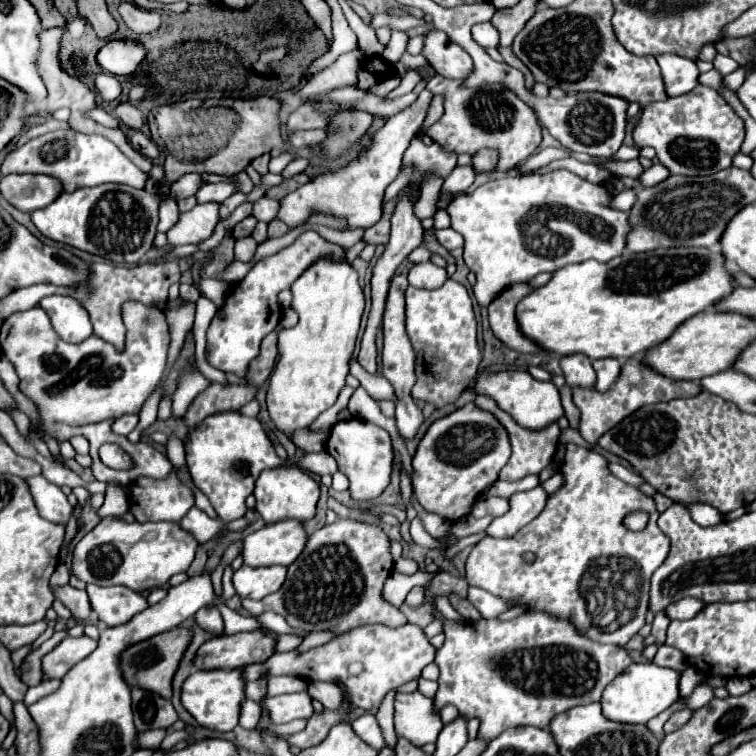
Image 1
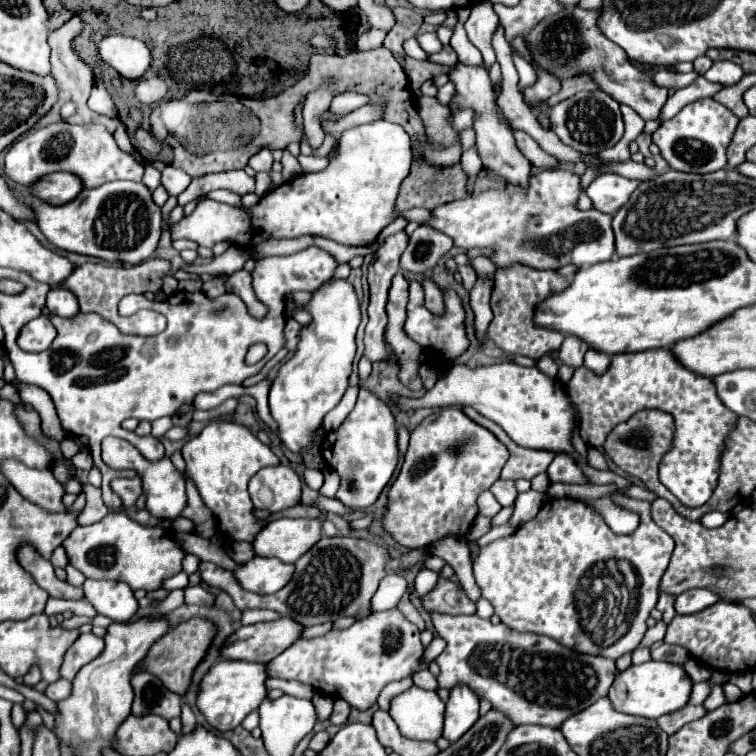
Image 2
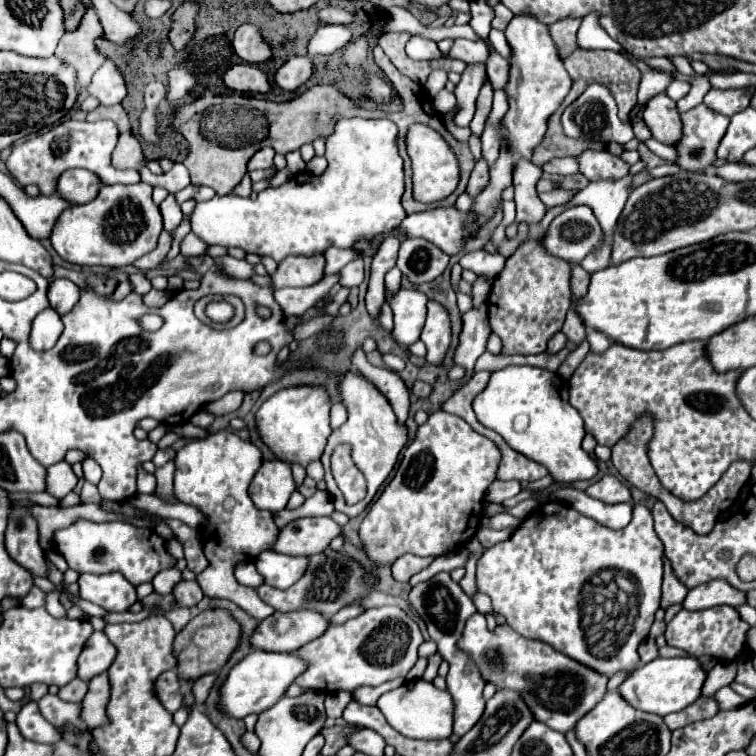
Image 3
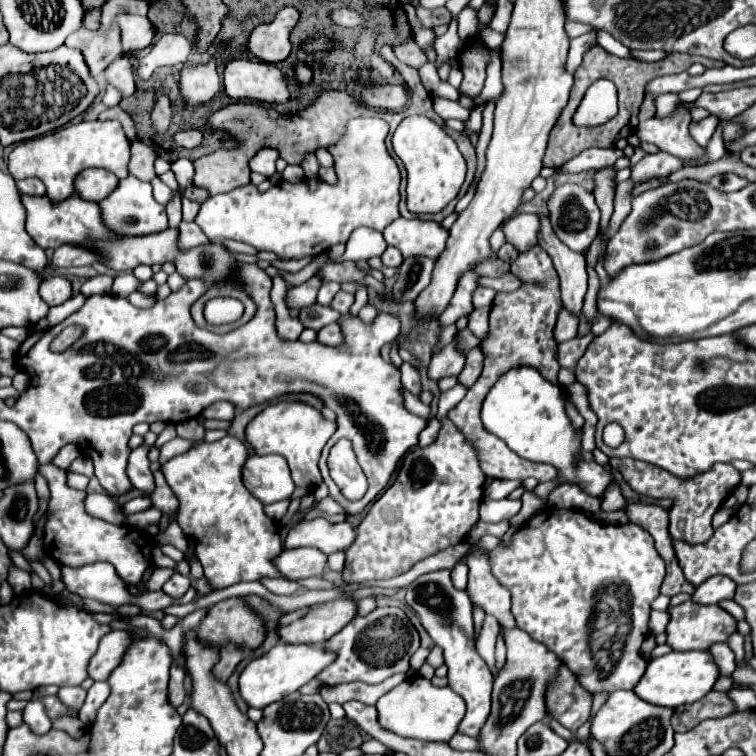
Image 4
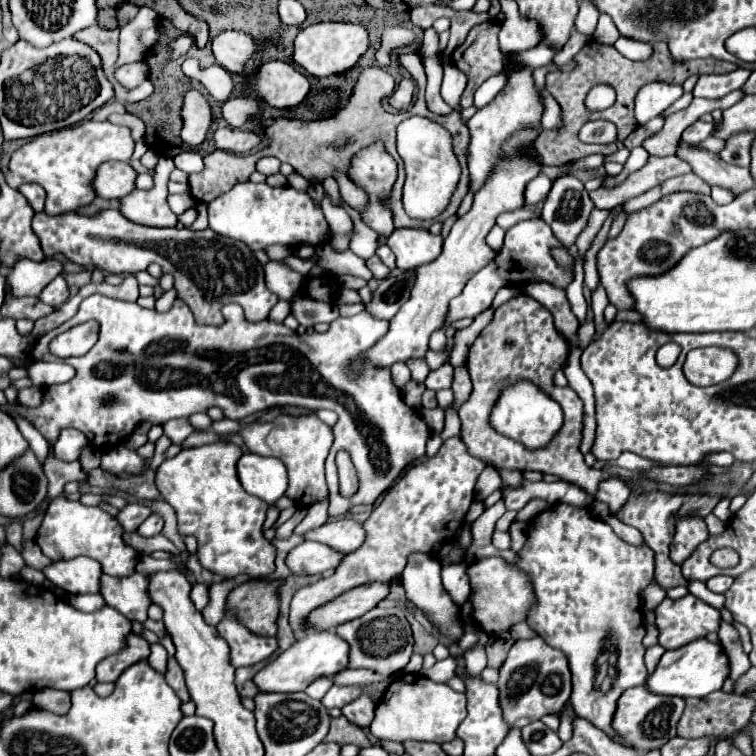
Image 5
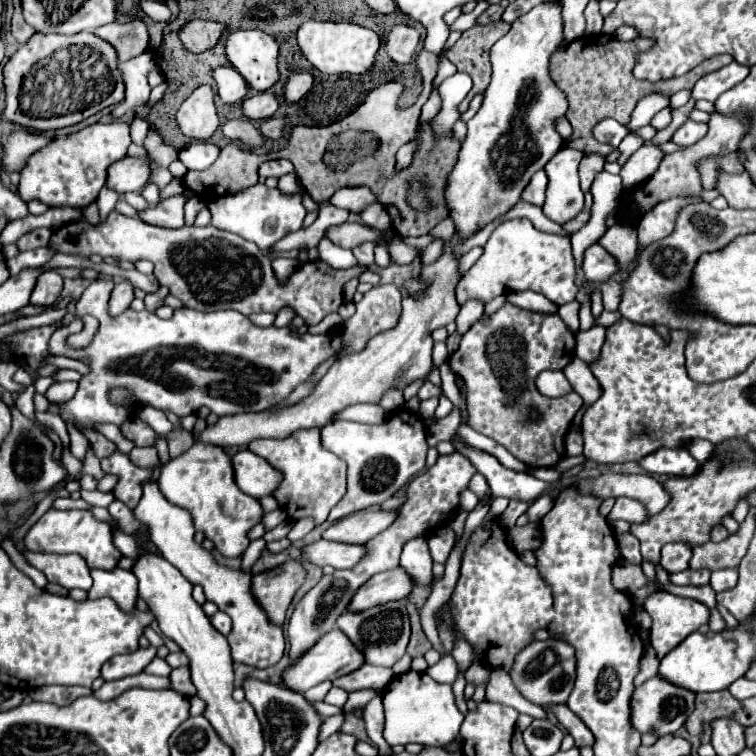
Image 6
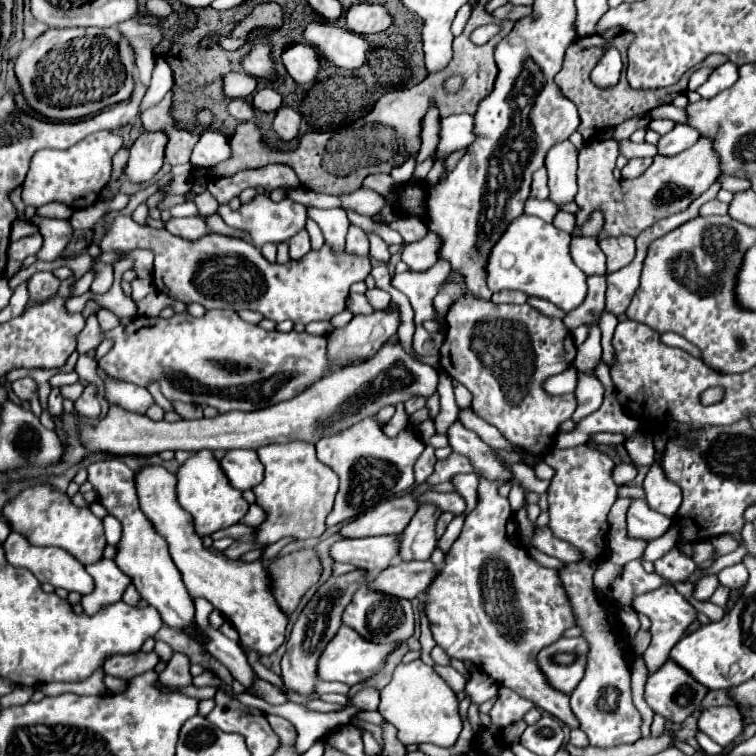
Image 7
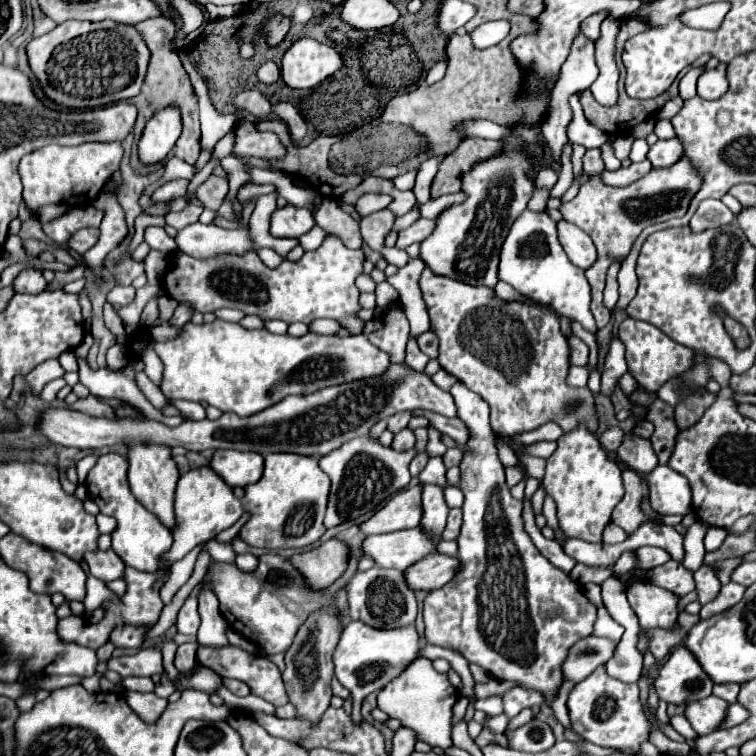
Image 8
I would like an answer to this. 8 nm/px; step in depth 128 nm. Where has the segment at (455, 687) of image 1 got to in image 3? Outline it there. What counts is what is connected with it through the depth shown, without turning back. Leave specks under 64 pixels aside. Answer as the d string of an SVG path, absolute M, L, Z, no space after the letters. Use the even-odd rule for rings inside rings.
M480 612L466 620L458 646L480 668L484 682L492 682L496 690L516 690L524 704L528 704L534 720L544 722L558 732L572 730L576 722L606 694L608 676L580 664L578 660L570 660L566 654L556 652L550 644L520 636L508 624L488 630L486 618Z

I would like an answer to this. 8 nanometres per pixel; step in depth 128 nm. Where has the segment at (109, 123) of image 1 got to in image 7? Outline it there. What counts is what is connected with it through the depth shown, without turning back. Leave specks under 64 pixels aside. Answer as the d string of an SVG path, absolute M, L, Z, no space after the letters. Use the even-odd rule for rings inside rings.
M204 132L192 150L190 164L196 168L212 168L218 162L228 160L230 154L228 140L220 132Z

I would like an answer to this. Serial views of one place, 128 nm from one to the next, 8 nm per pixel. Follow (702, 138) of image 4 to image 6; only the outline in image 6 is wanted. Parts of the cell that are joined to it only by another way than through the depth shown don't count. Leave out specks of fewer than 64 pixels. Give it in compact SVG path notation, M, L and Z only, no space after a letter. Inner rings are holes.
M688 120L684 122L676 132L674 136L670 138L672 142L680 144L680 146L692 146L696 144L698 140L704 138L704 132L708 130L708 124L700 124L700 122L694 122L694 120Z

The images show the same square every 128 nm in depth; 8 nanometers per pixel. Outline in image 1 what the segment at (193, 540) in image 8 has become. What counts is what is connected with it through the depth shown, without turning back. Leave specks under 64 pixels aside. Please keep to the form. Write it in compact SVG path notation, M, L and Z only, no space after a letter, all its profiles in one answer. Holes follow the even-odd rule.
M238 410L218 412L206 416L190 434L184 444L186 464L194 484L208 496L210 504L218 512L222 522L238 520L246 514L246 496L252 494L254 482L266 468L276 468L282 464L274 450L274 442L266 434L258 418L240 414ZM264 612L258 616L260 624L274 630L276 634L290 634L292 628L286 624L286 620L280 616L280 614L274 614L274 612Z

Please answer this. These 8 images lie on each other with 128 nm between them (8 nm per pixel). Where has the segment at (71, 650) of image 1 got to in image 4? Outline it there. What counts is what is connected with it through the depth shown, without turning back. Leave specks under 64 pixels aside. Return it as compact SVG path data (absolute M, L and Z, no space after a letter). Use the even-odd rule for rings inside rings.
M124 630L108 632L100 644L92 660L88 662L88 674L92 680L106 680L110 672L120 664L126 648L130 644L130 636Z

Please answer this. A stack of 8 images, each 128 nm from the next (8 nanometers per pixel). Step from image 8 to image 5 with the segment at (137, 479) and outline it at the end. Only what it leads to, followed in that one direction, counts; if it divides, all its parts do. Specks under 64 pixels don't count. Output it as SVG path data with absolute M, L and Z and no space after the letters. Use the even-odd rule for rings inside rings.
M128 504L128 506L116 516L116 520L122 524L122 528L124 528L126 532L134 532L150 514L152 514L152 510L146 508L146 506ZM228 614L216 628L230 646L230 664L234 668L266 660L276 650L276 638L262 638L248 632L240 622L234 620L232 614Z

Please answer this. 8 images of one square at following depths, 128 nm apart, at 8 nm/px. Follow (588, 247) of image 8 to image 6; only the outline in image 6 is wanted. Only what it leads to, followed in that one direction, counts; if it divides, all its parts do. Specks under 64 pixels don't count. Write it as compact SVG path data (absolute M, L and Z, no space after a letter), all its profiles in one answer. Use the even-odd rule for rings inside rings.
M592 244L584 252L586 280L596 282L596 284L604 284L604 280L610 280L612 274L616 274L618 270L620 270L618 260L608 250L604 250L600 244Z

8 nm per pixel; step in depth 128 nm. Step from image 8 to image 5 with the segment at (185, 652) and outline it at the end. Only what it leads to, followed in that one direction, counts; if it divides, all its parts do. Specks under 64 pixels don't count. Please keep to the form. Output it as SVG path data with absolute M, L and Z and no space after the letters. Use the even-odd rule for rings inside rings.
M174 656L168 658L166 682L170 684L170 688L176 692L176 696L178 696L182 702L188 702L188 700L190 700L188 690L186 690L186 684L184 684L184 672L182 672L182 668L180 668L180 664L176 662Z

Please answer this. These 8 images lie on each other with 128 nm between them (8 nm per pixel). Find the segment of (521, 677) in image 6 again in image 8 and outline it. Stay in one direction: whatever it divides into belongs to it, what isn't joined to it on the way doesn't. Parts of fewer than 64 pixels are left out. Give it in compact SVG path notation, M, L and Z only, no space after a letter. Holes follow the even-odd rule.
M586 636L584 640L578 640L568 650L568 656L564 664L560 666L564 680L578 684L580 680L588 678L590 672L594 672L600 664L612 658L614 648L616 648L616 642L606 640L606 638Z

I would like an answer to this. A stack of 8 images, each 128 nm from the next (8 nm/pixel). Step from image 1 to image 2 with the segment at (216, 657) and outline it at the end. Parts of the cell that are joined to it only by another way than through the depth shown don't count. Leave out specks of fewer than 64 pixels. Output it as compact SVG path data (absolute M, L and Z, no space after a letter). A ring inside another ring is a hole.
M290 618L276 622L260 622L252 626L240 626L232 632L222 648L222 658L226 660L246 660L246 662L270 662L284 648L300 638L302 626Z

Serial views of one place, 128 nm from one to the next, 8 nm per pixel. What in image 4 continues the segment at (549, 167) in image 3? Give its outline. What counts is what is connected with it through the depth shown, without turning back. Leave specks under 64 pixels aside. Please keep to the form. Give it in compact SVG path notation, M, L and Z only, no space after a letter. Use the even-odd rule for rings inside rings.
M588 148L582 154L578 154L576 158L558 166L556 170L560 174L580 174L580 172L586 172L592 168L596 170L596 168L612 166L620 156L624 156L624 152L618 148Z

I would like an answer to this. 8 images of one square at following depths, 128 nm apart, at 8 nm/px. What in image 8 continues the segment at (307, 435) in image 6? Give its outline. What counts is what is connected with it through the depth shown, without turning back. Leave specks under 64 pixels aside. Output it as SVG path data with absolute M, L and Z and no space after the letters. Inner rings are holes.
M268 454L264 458L264 474L256 484L248 484L244 490L244 510L252 514L252 518L242 526L238 532L240 540L244 540L250 546L260 546L268 550L278 550L278 548L304 548L320 540L320 536L326 532L322 520L326 514L326 504L328 504L328 488L330 480L328 476L320 470L318 458L312 456L296 456L296 454ZM216 539L208 541L202 550L207 551L215 561L230 563L234 562L236 558L231 557L231 544L224 544Z

